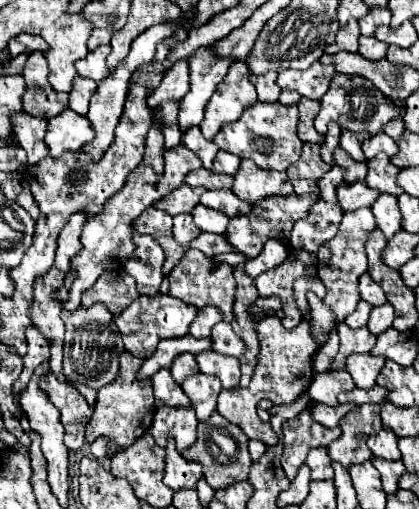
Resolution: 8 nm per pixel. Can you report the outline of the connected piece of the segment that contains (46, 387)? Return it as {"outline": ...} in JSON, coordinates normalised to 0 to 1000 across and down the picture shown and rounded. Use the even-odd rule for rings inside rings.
{"outline":[[[112,731],[112,739],[103,739],[93,762],[146,809],[146,833],[155,837],[155,876],[165,884],[189,884],[198,876],[203,837],[222,813],[222,802],[179,758],[141,750],[126,731]]]}

